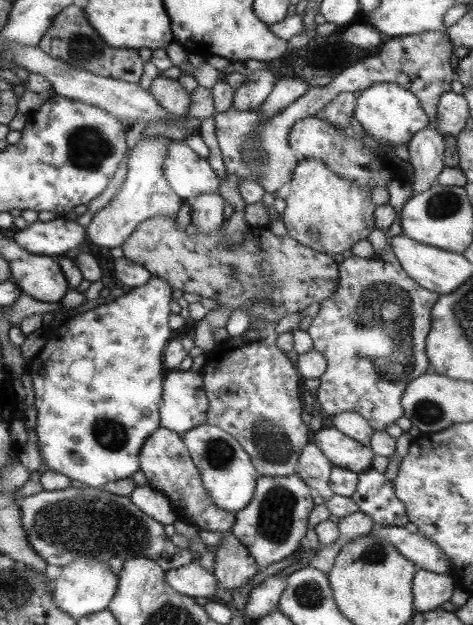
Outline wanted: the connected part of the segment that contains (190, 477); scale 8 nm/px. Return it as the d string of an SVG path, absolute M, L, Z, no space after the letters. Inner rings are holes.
M157 428L141 446L138 454L139 470L143 472L147 484L163 493L176 512L177 518L198 530L224 532L230 530L234 523L234 513L221 510L211 504L209 495L200 481L199 471L190 459L181 436L171 430Z

